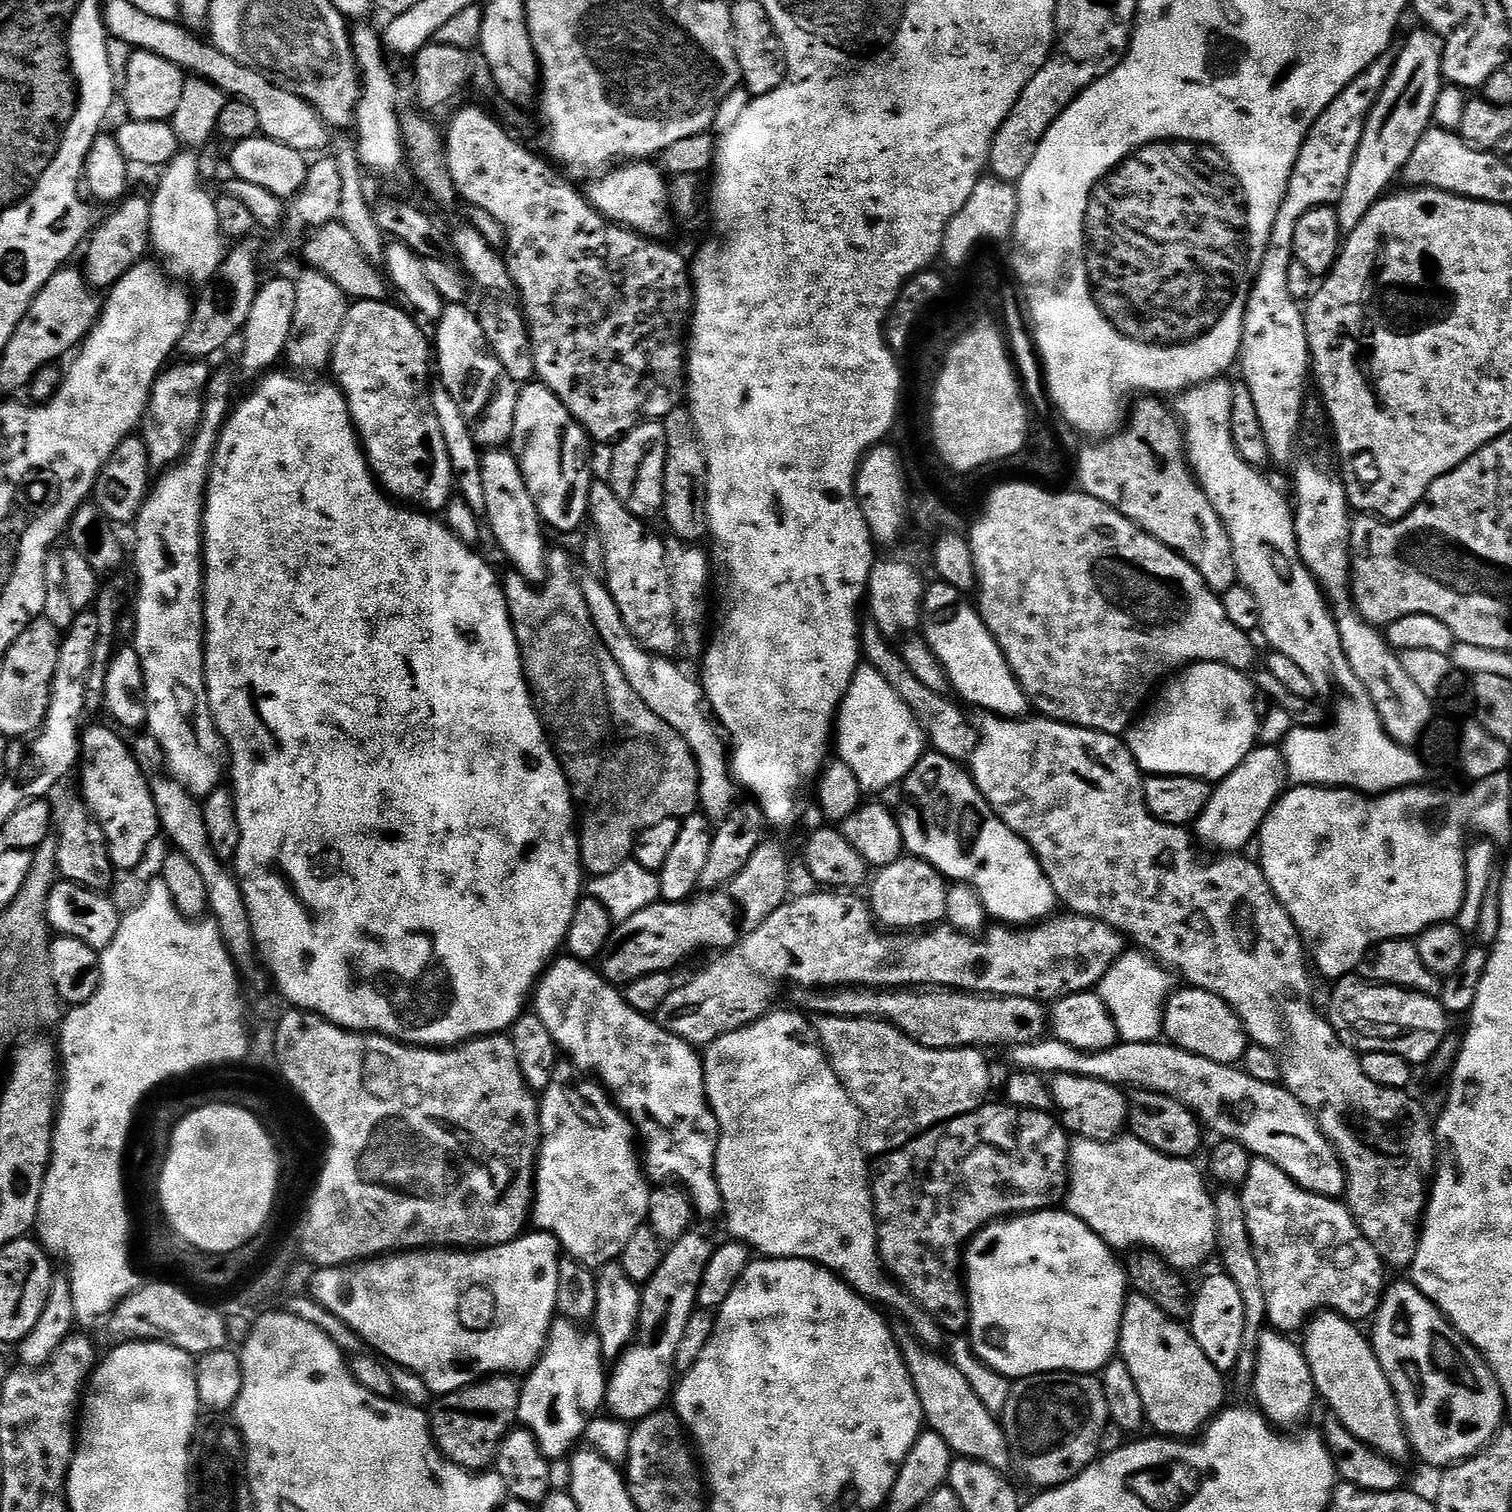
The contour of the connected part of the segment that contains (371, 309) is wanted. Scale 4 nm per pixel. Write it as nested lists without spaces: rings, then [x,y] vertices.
[[[383,300],[355,301],[355,303],[349,307],[348,313],[346,314],[346,322],[342,322],[342,330],[338,334],[338,342],[332,351],[330,372],[333,372],[331,375],[334,377],[336,387],[344,394],[344,401],[348,404],[348,413],[352,415],[352,425],[356,428],[356,435],[360,441],[360,447],[364,450],[364,457],[367,458],[368,466],[371,468],[373,476],[376,477],[376,483],[380,485],[381,489],[383,489],[393,501],[407,502],[409,505],[415,506],[417,509],[423,510],[429,514],[440,514],[447,508],[449,500],[451,500],[454,495],[454,481],[450,456],[447,454],[446,441],[442,436],[442,429],[432,409],[430,383],[428,384],[430,340],[429,337],[428,340],[424,337],[423,330],[411,320],[413,317],[409,315],[403,307],[400,308],[395,308],[392,302],[385,302]]]

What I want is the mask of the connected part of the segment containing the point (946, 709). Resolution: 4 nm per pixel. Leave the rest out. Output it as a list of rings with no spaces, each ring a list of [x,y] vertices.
[[[868,622],[863,625],[860,633],[860,651],[863,659],[874,670],[878,670],[878,674],[882,674],[882,678],[886,678],[886,682],[894,686],[894,694],[898,694],[898,698],[902,698],[902,702],[910,706],[931,751],[940,752],[946,758],[957,762],[967,761],[976,745],[976,729],[970,716],[968,720],[967,714],[963,712],[965,709],[955,699],[947,700],[947,695],[922,686],[922,682],[918,682],[918,678],[910,674],[910,666],[906,666],[903,655],[897,649],[895,652],[888,644],[891,644],[889,639],[878,631],[875,624]]]

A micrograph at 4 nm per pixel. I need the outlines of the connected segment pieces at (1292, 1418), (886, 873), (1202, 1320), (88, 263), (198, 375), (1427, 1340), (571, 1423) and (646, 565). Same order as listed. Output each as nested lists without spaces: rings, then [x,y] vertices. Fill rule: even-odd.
[[[1275,1330],[1261,1331],[1260,1341],[1256,1347],[1256,1369],[1252,1375],[1250,1391],[1256,1395],[1255,1407],[1264,1415],[1269,1424],[1280,1430],[1296,1430],[1300,1424],[1312,1412],[1312,1407],[1318,1404],[1318,1393],[1314,1374],[1310,1370],[1310,1362],[1304,1357],[1304,1349],[1299,1343],[1296,1344],[1291,1335]]]
[[[905,854],[871,877],[870,907],[879,927],[884,930],[928,930],[946,917],[949,881],[934,866]]]
[[[1217,1274],[1217,1276],[1208,1276],[1200,1284],[1200,1289],[1195,1289],[1194,1295],[1190,1300],[1190,1331],[1192,1337],[1198,1342],[1198,1346],[1202,1346],[1202,1354],[1206,1354],[1206,1358],[1210,1358],[1210,1362],[1214,1362],[1214,1366],[1225,1374],[1231,1373],[1235,1369],[1238,1362],[1238,1354],[1242,1346],[1242,1334],[1246,1326],[1246,1310],[1242,1310],[1242,1294],[1238,1294],[1238,1286],[1234,1286],[1234,1282],[1230,1277]]]
[[[125,195],[115,205],[116,208],[104,221],[93,227],[86,243],[83,245],[84,265],[82,271],[84,279],[88,281],[93,289],[107,290],[120,281],[120,277],[128,273],[133,264],[145,259],[144,251],[150,248],[150,210],[151,199],[145,196]]]
[[[189,359],[180,363],[184,364],[173,363],[156,377],[148,395],[148,409],[138,425],[138,435],[144,441],[148,466],[152,470],[171,468],[187,452],[204,409],[204,393],[210,383],[207,363],[204,360]]]
[[[1404,1279],[1385,1287],[1384,1294],[1380,1297],[1380,1307],[1376,1309],[1371,1324],[1372,1349],[1376,1351],[1378,1362],[1392,1387],[1392,1395],[1396,1407],[1400,1409],[1411,1451],[1415,1455],[1417,1452],[1428,1464],[1451,1466],[1462,1460],[1469,1460],[1471,1456],[1476,1456],[1483,1448],[1488,1447],[1505,1423],[1504,1396],[1494,1379],[1487,1381],[1488,1388],[1479,1388],[1476,1385],[1477,1353],[1452,1327],[1448,1319],[1411,1282]]]
[[[553,1319],[540,1361],[522,1380],[519,1423],[534,1436],[542,1454],[552,1462],[560,1459],[563,1461],[585,1439],[588,1424],[605,1407],[606,1361],[600,1350],[600,1338],[595,1331],[588,1329],[587,1332],[584,1328],[587,1327],[581,1326],[574,1320]]]
[[[593,483],[588,490],[588,516],[590,524],[594,527],[595,535],[600,537],[602,550],[604,551],[604,575],[610,594],[614,594],[614,602],[618,604],[618,610],[622,612],[622,622],[632,635],[646,651],[657,656],[671,657],[675,648],[679,649],[682,644],[682,629],[676,622],[674,614],[674,602],[672,601],[672,587],[668,581],[668,556],[665,543],[659,540],[654,533],[648,529],[649,525],[640,520],[614,494],[611,483]]]

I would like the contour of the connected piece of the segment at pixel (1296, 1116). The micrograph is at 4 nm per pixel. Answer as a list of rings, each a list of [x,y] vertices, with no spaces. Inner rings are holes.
[[[1055,1038],[1035,1040],[1033,1044],[1020,1044],[1011,1049],[1010,1056],[1015,1067],[1022,1072],[1038,1072],[1051,1078],[1058,1074],[1078,1074],[1086,1078],[1101,1080],[1107,1084],[1125,1086],[1129,1089],[1145,1088],[1158,1094],[1175,1096],[1181,1100],[1191,1112],[1196,1113],[1203,1127],[1217,1132],[1217,1137],[1225,1140],[1237,1140],[1253,1157],[1274,1162],[1278,1170],[1282,1170],[1294,1183],[1302,1186],[1307,1192],[1319,1196],[1340,1198],[1346,1192],[1344,1165],[1341,1164],[1332,1143],[1324,1136],[1324,1131],[1316,1124],[1316,1117],[1298,1102],[1296,1096],[1288,1093],[1287,1088],[1279,1083],[1267,1084],[1258,1082],[1258,1078],[1250,1078],[1239,1067],[1210,1062],[1210,1058],[1198,1058],[1186,1050],[1167,1042],[1150,1044],[1126,1044],[1118,1042],[1114,1047],[1101,1052],[1083,1052],[1074,1046],[1066,1046],[1066,1042]]]

